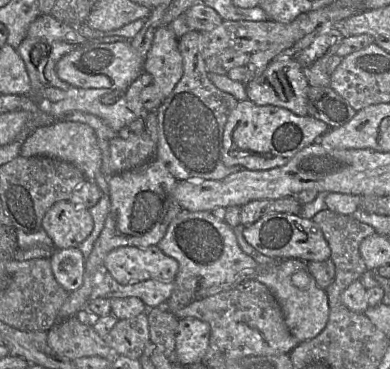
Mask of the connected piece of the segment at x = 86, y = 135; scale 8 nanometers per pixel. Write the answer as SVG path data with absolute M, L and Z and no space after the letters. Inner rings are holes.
M57 120L50 125L37 128L22 144L20 155L48 156L70 162L84 173L87 180L94 180L102 166L102 154L94 129L76 121Z

